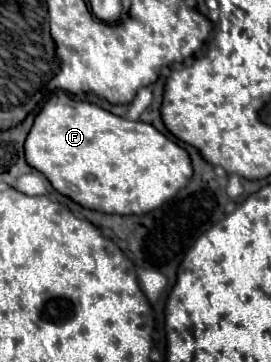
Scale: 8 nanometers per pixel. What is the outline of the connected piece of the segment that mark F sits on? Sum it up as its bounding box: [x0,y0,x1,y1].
[24,91,192,215]

